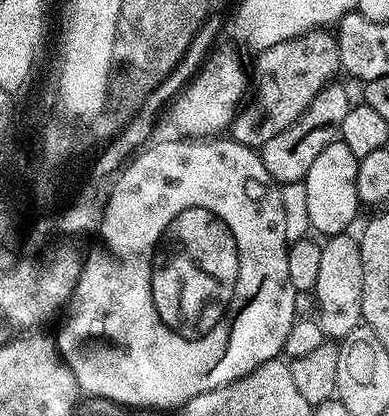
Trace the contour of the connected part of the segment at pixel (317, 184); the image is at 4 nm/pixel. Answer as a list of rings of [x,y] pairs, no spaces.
[[[341,138],[334,140],[312,161],[312,167],[304,181],[306,185],[306,197],[308,198],[308,218],[311,229],[319,237],[329,238],[341,236],[346,228],[358,216],[360,201],[356,194],[356,170],[358,169],[359,156],[352,154],[348,146]]]

